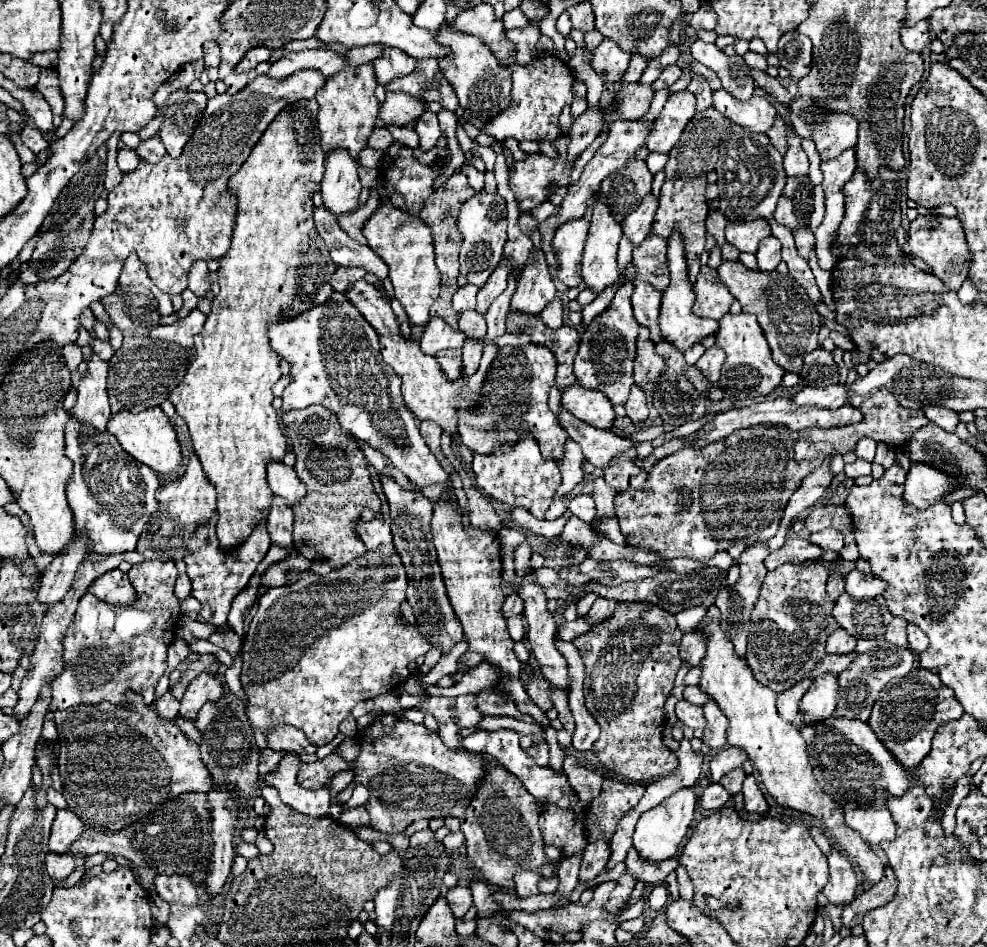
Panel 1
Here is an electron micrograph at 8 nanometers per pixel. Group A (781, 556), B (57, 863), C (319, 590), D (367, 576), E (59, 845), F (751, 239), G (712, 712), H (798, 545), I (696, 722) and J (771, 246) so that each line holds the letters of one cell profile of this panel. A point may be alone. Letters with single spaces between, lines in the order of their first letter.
A H
B
C D
E
F
G
I
J

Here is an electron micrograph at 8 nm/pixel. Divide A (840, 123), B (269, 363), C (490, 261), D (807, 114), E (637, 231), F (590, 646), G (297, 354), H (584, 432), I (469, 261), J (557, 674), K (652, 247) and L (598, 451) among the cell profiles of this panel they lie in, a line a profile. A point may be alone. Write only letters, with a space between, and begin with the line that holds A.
A D
B
C I
E
F
G
H L
J
K

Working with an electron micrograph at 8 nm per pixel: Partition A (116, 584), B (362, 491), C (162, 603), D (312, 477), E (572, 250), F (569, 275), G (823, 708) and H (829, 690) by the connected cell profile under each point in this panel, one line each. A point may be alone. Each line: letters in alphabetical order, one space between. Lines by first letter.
A
B D
C
E F
G H

